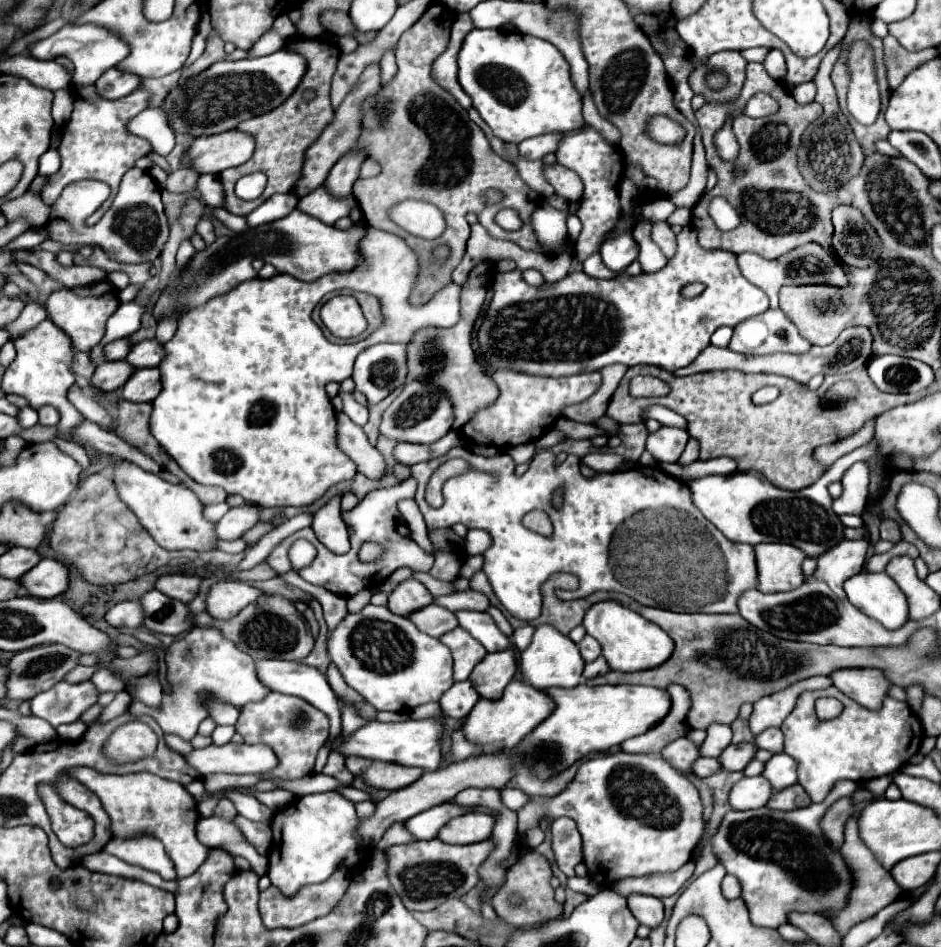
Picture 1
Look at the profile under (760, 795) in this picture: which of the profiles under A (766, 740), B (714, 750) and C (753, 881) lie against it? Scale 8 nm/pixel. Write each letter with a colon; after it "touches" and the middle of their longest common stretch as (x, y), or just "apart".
A: apart
B: apart
C: touches (748, 809)

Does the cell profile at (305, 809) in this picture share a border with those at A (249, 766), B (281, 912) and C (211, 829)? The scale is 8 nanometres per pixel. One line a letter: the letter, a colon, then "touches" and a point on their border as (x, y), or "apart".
A: apart
B: touches (308, 883)
C: touches (267, 865)

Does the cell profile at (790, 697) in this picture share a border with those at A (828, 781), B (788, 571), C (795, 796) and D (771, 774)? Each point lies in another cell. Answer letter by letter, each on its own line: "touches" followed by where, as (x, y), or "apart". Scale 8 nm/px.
A: touches (798, 697)
B: apart
C: apart
D: apart

